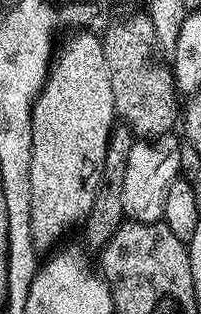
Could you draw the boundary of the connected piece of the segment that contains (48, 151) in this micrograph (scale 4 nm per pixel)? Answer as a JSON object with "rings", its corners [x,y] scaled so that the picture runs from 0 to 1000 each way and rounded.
{"rings":[[[403,102],[363,118],[318,153],[303,178],[279,182],[259,201],[254,220],[224,248],[224,268],[209,277],[184,318],[169,325],[164,363],[154,369],[154,745],[169,764],[169,783],[184,796],[214,790],[259,793],[284,761],[318,745],[338,726],[363,726],[408,710],[453,669],[453,643],[473,643],[483,596],[502,586],[502,545],[512,541],[512,503],[532,503],[532,452],[542,427],[572,392],[572,360],[562,350],[562,303],[552,299],[552,248],[532,236],[532,185],[512,172],[502,143],[507,118],[498,111],[458,115],[443,102]]]}

